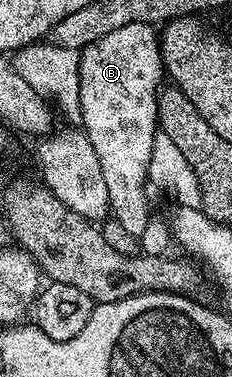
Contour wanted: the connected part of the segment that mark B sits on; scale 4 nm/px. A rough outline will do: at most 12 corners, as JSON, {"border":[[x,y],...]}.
{"border":[[152,24],[79,53],[79,125],[110,214],[147,227],[165,79]]}

